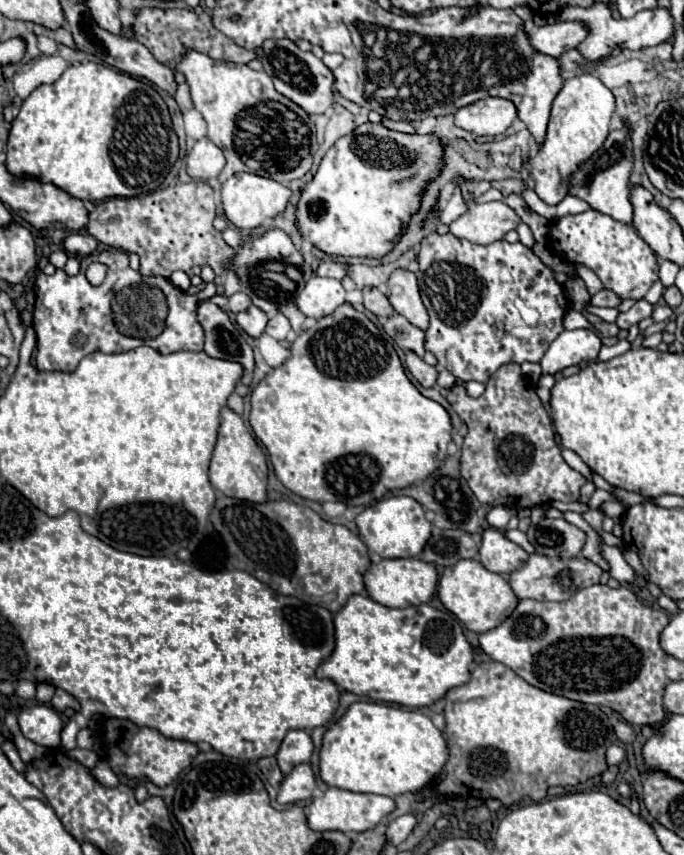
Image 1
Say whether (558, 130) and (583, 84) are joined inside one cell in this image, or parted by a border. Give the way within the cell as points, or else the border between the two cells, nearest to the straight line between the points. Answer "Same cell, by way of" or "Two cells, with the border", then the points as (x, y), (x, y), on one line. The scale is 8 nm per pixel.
Same cell, by way of (576, 123)

